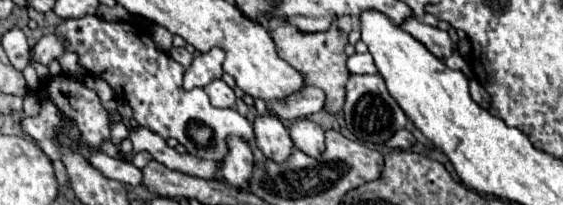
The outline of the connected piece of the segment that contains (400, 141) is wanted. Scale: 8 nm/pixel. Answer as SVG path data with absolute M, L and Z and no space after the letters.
M402 129L402 131L398 131L386 145L388 145L388 147L398 147L398 149L410 149L414 143L416 143L416 137L412 135L412 131Z

